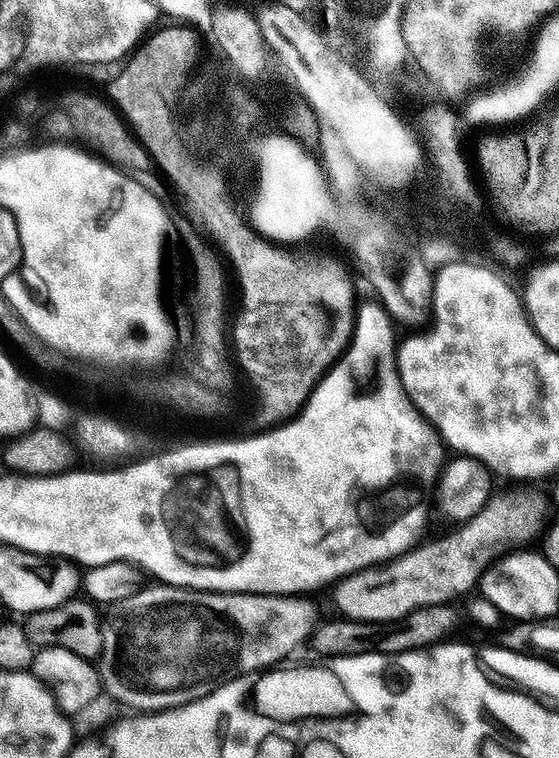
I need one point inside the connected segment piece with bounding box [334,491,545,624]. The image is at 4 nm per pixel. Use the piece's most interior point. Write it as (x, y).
(435, 571)

